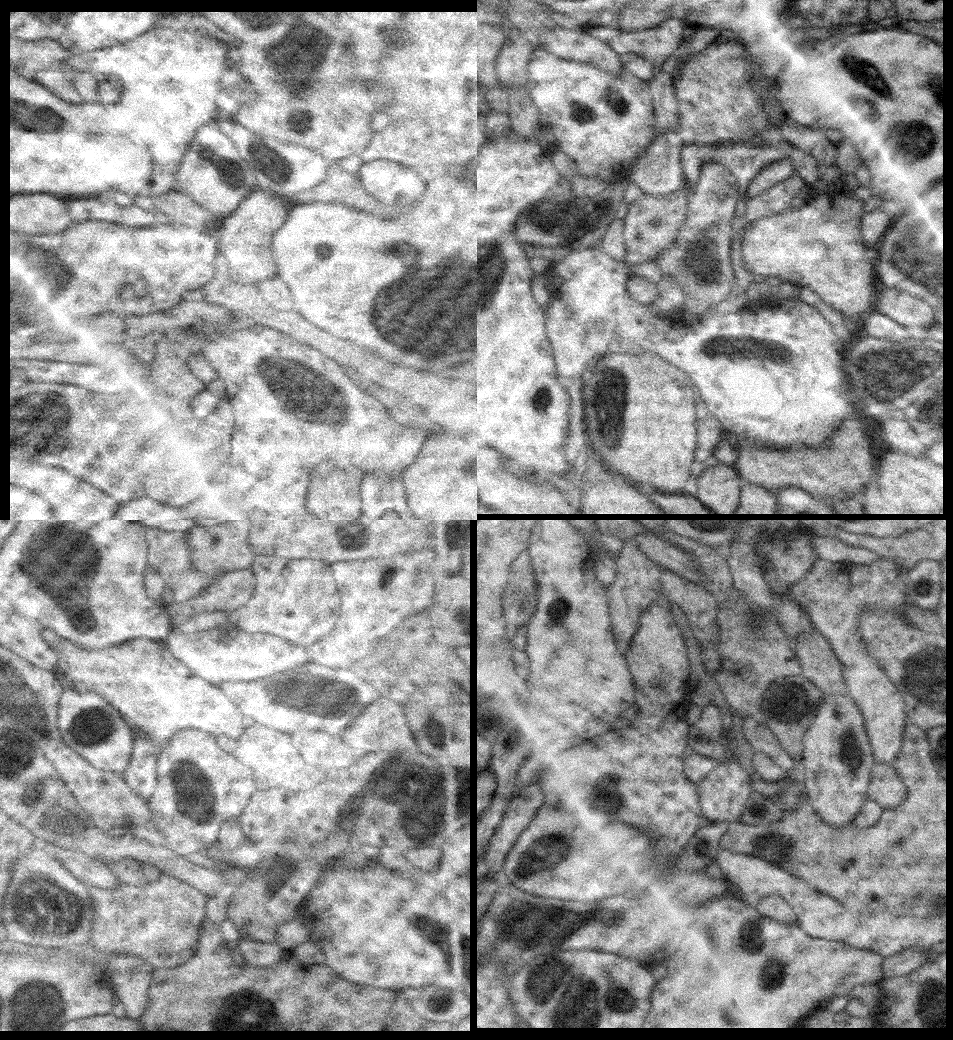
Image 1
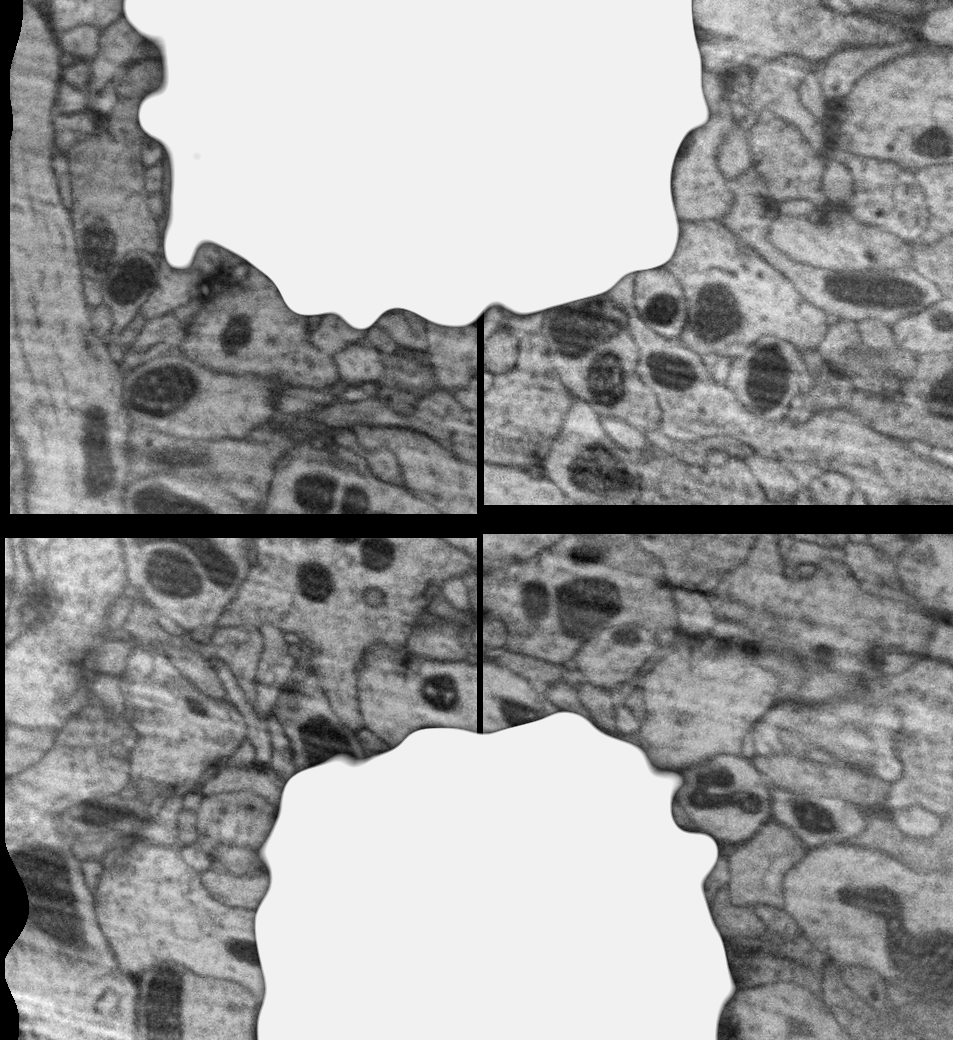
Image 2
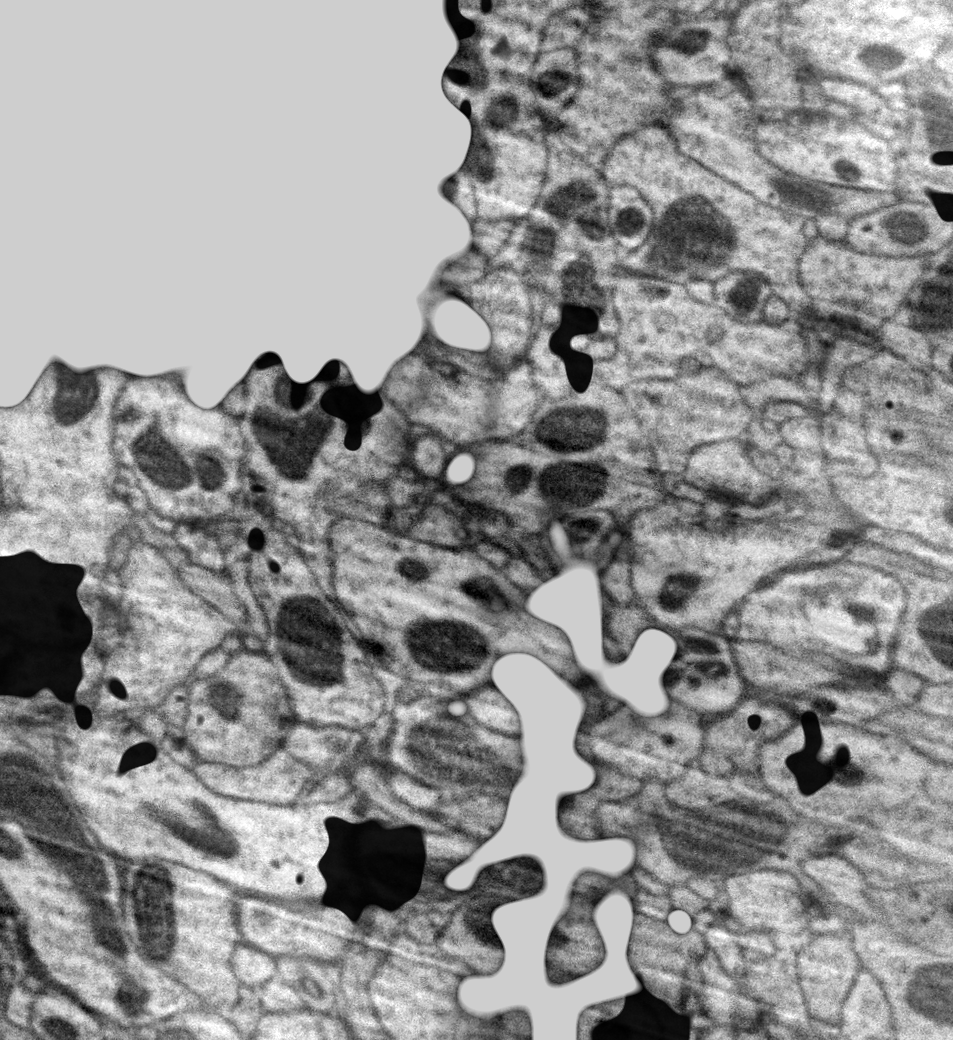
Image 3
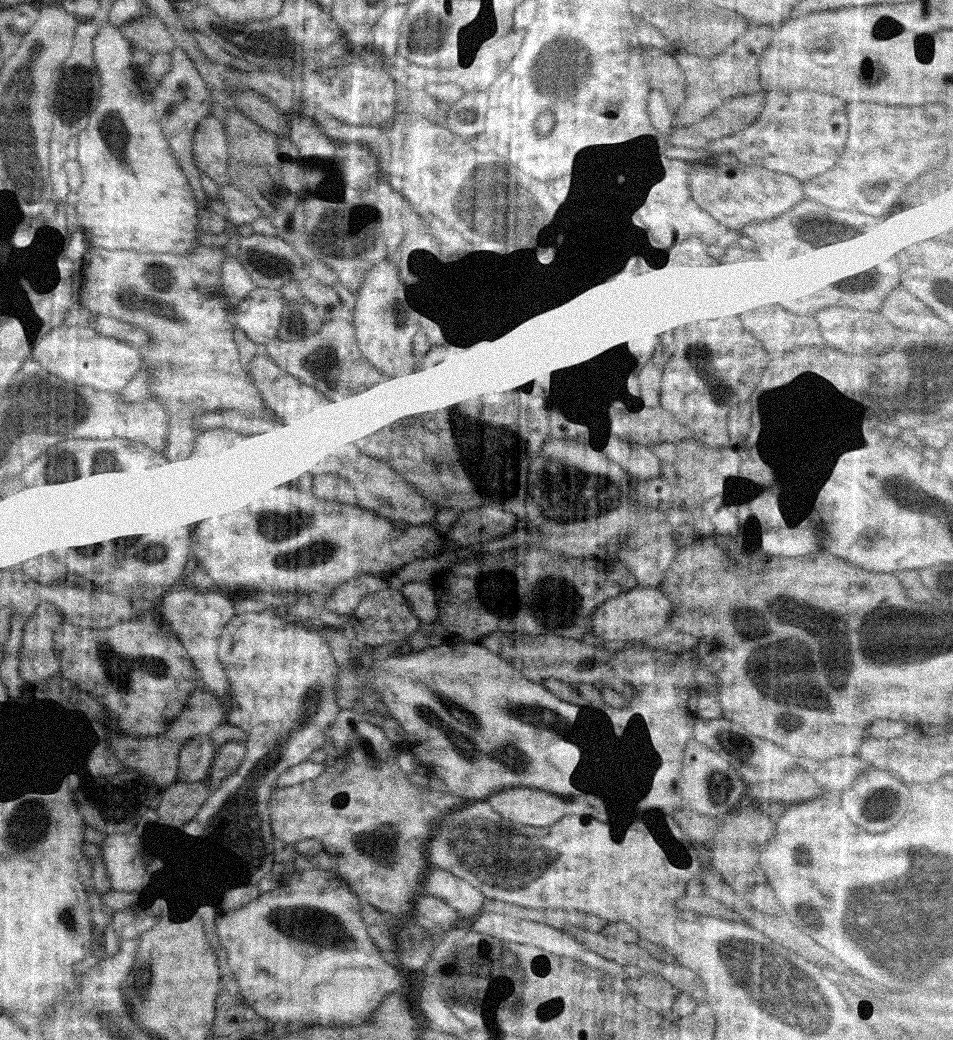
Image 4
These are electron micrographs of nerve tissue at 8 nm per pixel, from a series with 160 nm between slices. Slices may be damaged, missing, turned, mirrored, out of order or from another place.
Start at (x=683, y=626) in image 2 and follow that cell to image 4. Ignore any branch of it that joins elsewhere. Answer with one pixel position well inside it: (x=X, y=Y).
(x=580, y=501)

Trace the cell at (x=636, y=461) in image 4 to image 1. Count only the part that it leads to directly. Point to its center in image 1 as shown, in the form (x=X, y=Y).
(x=91, y=871)

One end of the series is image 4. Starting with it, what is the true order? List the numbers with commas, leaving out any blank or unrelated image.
4, 1, 2, 3

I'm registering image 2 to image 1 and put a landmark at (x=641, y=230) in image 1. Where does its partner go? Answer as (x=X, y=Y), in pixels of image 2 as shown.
(x=210, y=832)

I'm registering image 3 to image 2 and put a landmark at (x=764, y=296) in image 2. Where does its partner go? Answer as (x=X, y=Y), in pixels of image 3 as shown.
(x=735, y=209)

